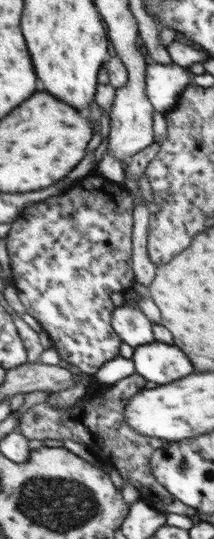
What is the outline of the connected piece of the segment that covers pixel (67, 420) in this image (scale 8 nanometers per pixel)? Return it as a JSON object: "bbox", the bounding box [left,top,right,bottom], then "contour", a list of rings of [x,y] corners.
{"bbox":[16,373,196,518],"contour":[[[136,373],[116,381],[112,385],[107,385],[101,389],[97,395],[83,396],[68,407],[52,407],[47,402],[40,402],[31,406],[26,412],[21,414],[20,421],[16,429],[26,439],[71,439],[76,443],[81,443],[93,455],[102,462],[109,463],[114,467],[121,479],[126,480],[139,493],[139,497],[148,507],[155,509],[164,515],[168,513],[195,518],[196,510],[184,505],[180,500],[176,500],[165,492],[165,489],[151,474],[150,457],[154,450],[164,447],[168,441],[157,437],[148,437],[136,433],[127,426],[127,420],[123,416],[123,407],[128,401],[144,389],[146,381]]]}

